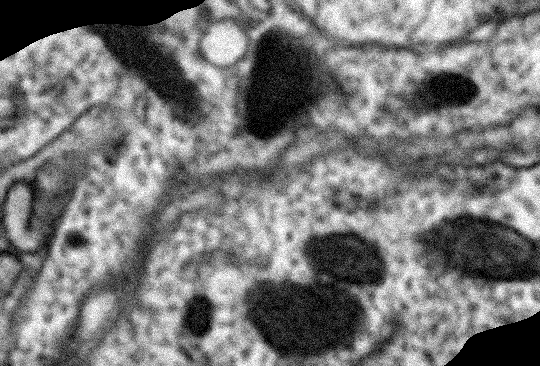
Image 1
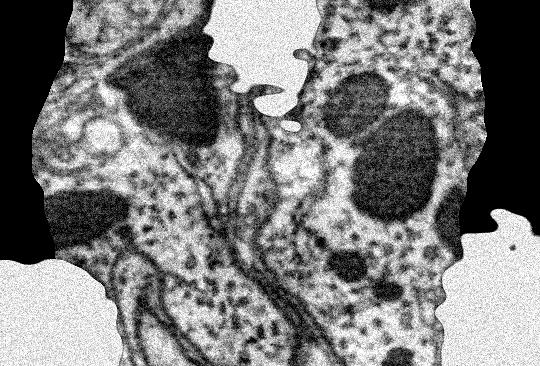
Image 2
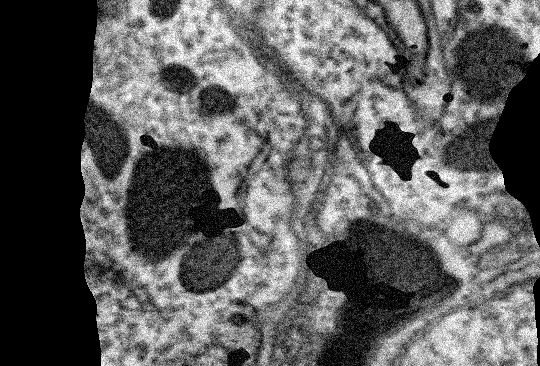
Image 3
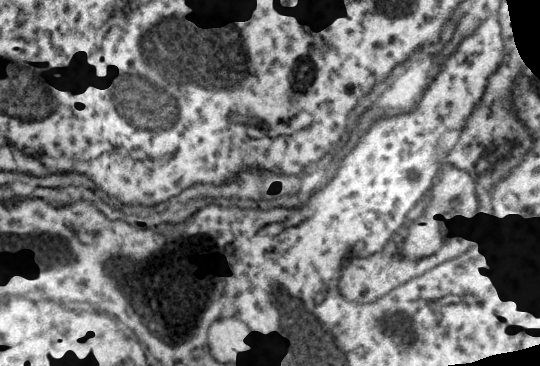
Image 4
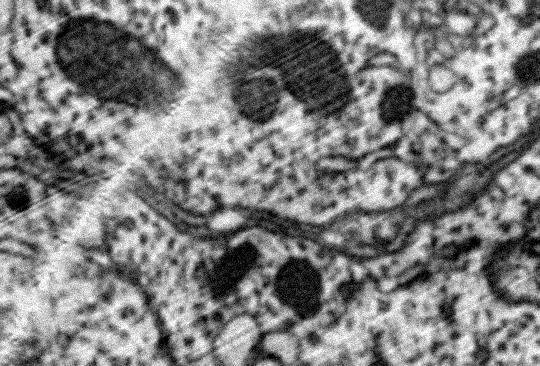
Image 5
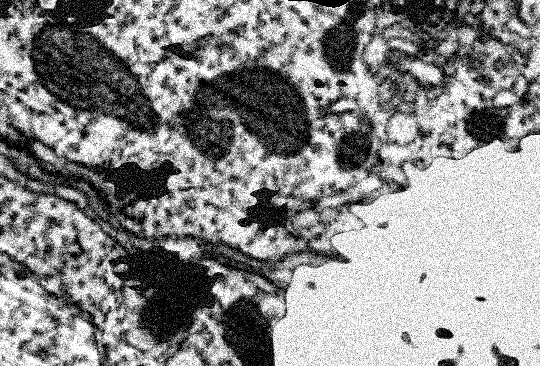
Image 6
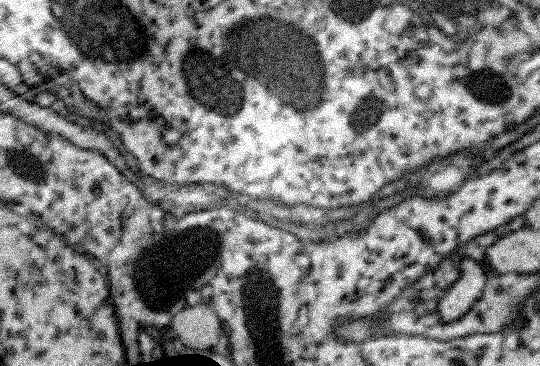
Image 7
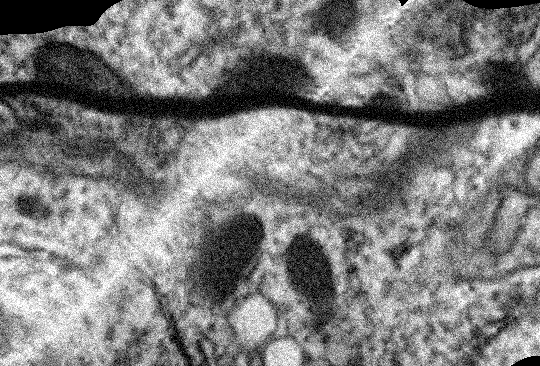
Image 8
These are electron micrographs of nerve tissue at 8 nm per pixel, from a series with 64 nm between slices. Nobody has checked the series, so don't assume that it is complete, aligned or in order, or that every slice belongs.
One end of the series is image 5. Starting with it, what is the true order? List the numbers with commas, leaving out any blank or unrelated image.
5, 6, 8, 7, 1, 4, 2, 3

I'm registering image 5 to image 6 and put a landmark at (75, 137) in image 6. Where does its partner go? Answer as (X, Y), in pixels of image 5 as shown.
(104, 127)

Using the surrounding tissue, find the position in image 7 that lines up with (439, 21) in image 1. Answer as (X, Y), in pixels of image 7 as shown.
(3, 230)

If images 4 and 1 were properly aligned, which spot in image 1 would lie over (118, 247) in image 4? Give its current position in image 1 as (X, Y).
(351, 113)

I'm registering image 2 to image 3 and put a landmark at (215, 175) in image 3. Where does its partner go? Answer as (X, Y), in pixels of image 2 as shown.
(350, 189)

